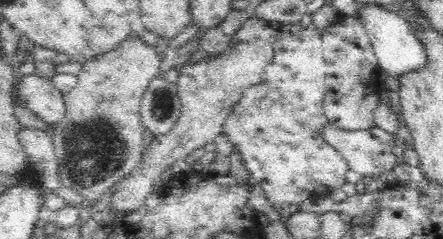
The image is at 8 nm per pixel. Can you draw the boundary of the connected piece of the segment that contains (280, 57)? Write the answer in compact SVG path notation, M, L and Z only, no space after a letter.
M254 16L246 19L227 42L227 49L229 46L235 48L239 43L257 43L262 48L267 45L273 46L271 54L275 56L271 56L264 69L267 72L267 80L248 86L244 90L241 98L231 108L231 114L225 120L222 134L233 145L234 150L241 154L245 168L259 182L266 200L279 212L282 221L286 221L297 212L303 202L311 202L311 200L315 202L319 198L329 196L331 190L341 188L347 182L345 176L351 168L346 158L343 158L341 153L325 139L325 130L330 126L324 109L327 108L325 91L329 90L329 86L325 83L327 64L324 58L321 29L312 23L308 25L281 23Z

